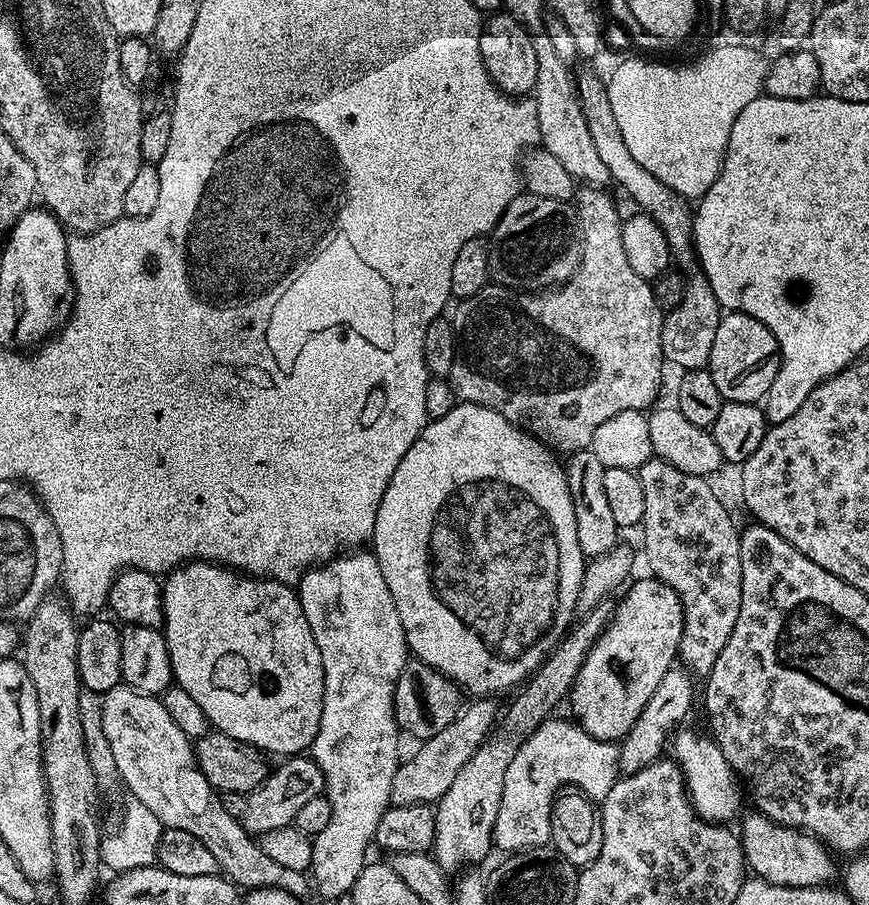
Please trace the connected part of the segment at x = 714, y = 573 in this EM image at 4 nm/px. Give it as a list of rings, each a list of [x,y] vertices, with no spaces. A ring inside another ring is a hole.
[[[655,458],[646,461],[638,475],[646,497],[642,531],[651,575],[670,586],[684,607],[678,660],[693,677],[704,678],[718,662],[742,606],[740,532],[705,477],[686,474]]]

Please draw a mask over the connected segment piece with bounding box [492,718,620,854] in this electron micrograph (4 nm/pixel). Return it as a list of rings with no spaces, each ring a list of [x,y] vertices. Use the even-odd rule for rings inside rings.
[[[549,718],[543,724],[538,726],[538,730],[534,730],[526,738],[526,742],[522,742],[522,746],[518,750],[518,754],[514,754],[514,762],[510,762],[510,766],[506,770],[506,782],[502,786],[502,800],[498,806],[498,818],[494,822],[494,834],[492,835],[492,843],[497,849],[501,848],[501,853],[511,854],[513,852],[525,852],[528,848],[543,848],[552,839],[552,804],[555,802],[558,793],[565,786],[578,786],[579,791],[583,792],[589,800],[593,802],[602,802],[606,798],[606,794],[610,794],[610,790],[616,784],[618,773],[620,772],[620,749],[615,743],[607,740],[599,740],[590,734],[586,734],[586,730],[582,730],[579,724],[568,720],[556,720],[557,718]]]

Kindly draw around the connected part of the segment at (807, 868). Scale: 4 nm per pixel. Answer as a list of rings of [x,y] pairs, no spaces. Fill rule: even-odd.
[[[749,811],[748,817],[743,817],[744,825],[738,828],[740,845],[744,851],[744,863],[747,871],[753,877],[770,882],[774,886],[794,886],[795,888],[818,888],[833,883],[836,876],[836,864],[833,853],[825,848],[815,836],[807,835],[799,828],[783,828],[782,825],[773,822],[769,816],[763,816],[761,812]]]

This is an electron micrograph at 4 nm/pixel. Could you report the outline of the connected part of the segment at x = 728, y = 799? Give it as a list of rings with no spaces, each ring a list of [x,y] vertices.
[[[677,731],[671,737],[670,752],[680,769],[684,771],[684,784],[688,787],[688,796],[692,800],[692,805],[695,806],[696,812],[703,820],[711,820],[714,824],[732,822],[728,820],[741,815],[741,781],[730,766],[730,762],[726,762],[722,750],[716,745],[711,735],[699,736],[696,732],[683,731]]]

